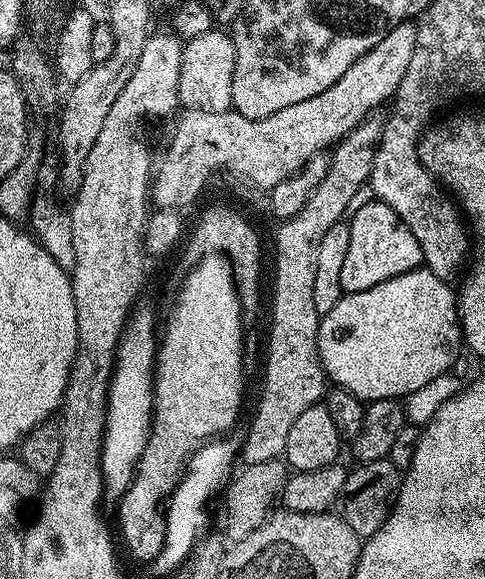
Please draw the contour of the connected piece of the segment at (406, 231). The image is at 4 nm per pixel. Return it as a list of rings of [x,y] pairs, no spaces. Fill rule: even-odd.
[[[361,202],[351,212],[352,219],[350,215],[350,249],[346,249],[346,261],[342,261],[342,289],[345,293],[374,289],[374,285],[382,285],[382,281],[390,281],[390,277],[412,271],[424,261],[414,233],[400,220],[398,213],[394,213],[390,205],[371,202]]]

